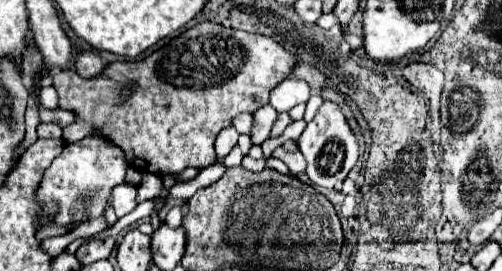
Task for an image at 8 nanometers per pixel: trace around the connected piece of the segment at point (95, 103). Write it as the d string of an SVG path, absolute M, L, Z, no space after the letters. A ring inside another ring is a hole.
M202 22L172 38L144 60L112 62L94 78L82 78L76 70L56 70L52 80L58 92L58 108L76 114L74 124L64 128L66 142L78 142L98 132L102 138L114 142L114 146L120 146L128 166L152 174L178 174L188 166L206 168L214 164L214 140L218 132L230 126L234 114L254 114L260 106L268 104L270 90L280 84L294 66L296 58L268 36L248 34L216 22Z

